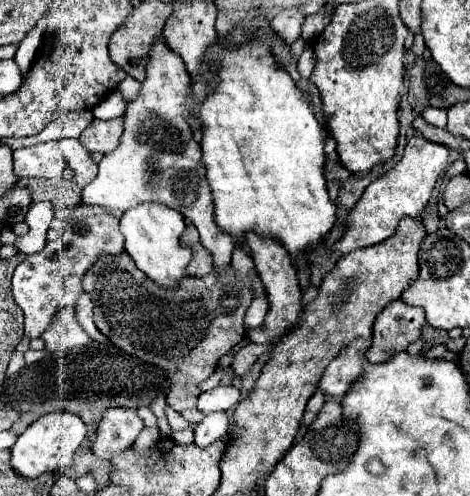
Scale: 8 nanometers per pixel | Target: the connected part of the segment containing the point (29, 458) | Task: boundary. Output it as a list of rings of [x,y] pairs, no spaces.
[[[71,412],[45,414],[17,438],[15,446],[11,448],[11,466],[13,470],[17,470],[17,474],[25,478],[37,478],[43,472],[67,468],[73,462],[73,454],[81,446],[83,438],[85,438],[85,422],[79,416]]]

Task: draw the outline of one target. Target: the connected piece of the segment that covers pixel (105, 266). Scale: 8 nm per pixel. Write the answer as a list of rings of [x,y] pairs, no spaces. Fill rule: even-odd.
[[[121,254],[119,258],[103,256],[85,274],[83,288],[87,290],[87,294],[95,304],[93,322],[99,328],[99,332],[105,334],[117,348],[125,350],[129,356],[143,358],[143,362],[149,362],[167,372],[169,376],[167,402],[177,412],[183,408],[193,408],[197,404],[199,396],[197,386],[215,372],[221,356],[225,356],[229,350],[233,350],[239,342],[245,340],[243,316],[251,302],[251,290],[237,280],[237,272],[231,266],[225,270],[213,268],[213,272],[207,274],[205,278],[193,276],[183,278],[177,290],[163,290],[163,286],[157,286],[151,278],[145,278],[145,274],[137,270],[129,254]]]

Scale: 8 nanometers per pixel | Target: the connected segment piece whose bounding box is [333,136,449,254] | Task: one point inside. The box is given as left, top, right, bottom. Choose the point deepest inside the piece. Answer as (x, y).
(405, 190)

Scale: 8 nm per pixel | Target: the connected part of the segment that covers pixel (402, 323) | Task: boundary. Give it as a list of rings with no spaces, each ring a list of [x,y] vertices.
[[[393,300],[381,310],[373,324],[373,344],[365,352],[369,362],[383,362],[391,354],[405,350],[421,336],[425,310],[413,308],[403,300]]]

